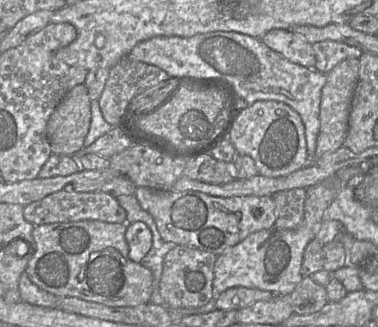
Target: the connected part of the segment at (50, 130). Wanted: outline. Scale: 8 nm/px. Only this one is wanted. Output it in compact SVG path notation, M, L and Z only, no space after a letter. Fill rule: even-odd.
M84 83L70 89L47 122L46 134L54 154L72 156L84 147L91 122L91 100Z

